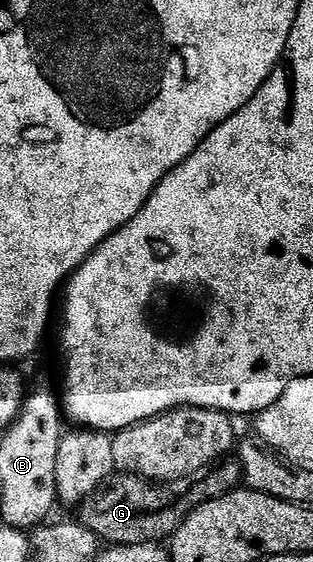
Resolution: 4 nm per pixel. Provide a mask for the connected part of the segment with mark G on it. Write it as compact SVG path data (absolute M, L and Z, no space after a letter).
M236 458L218 460L212 468L198 475L188 486L181 487L173 482L158 484L145 480L141 476L121 474L108 486L102 488L97 495L90 496L84 504L80 505L79 520L97 535L98 541L109 546L137 543L156 544L168 541L174 530L189 517L190 512L203 506L203 502L223 498L228 492L238 491L242 484L241 461Z

